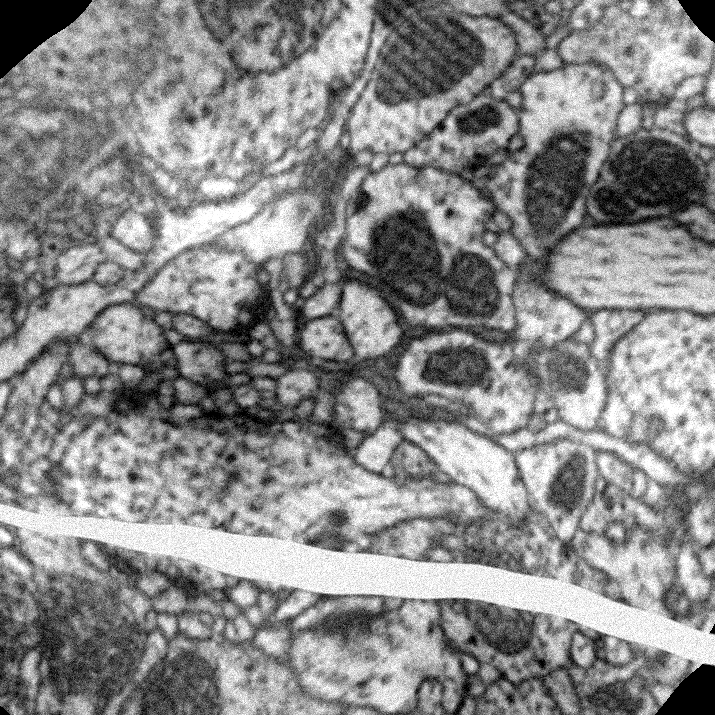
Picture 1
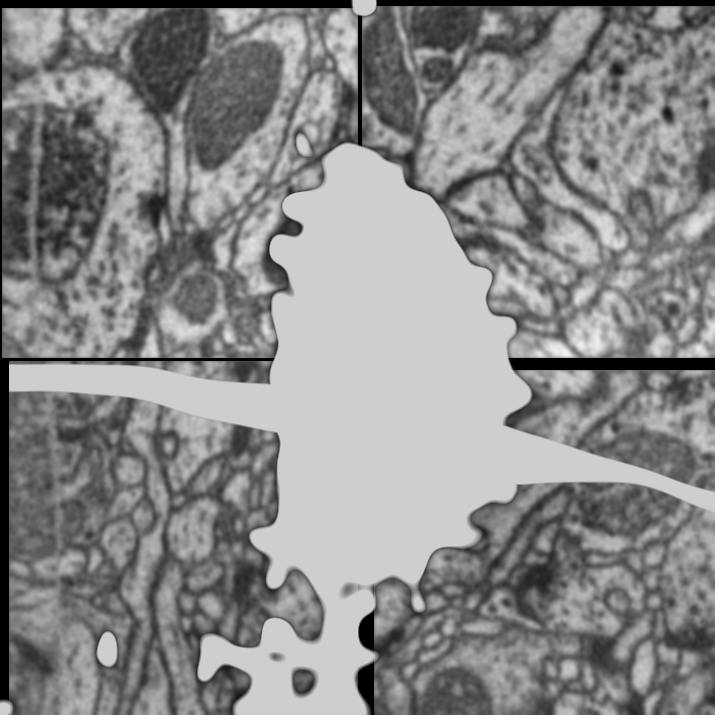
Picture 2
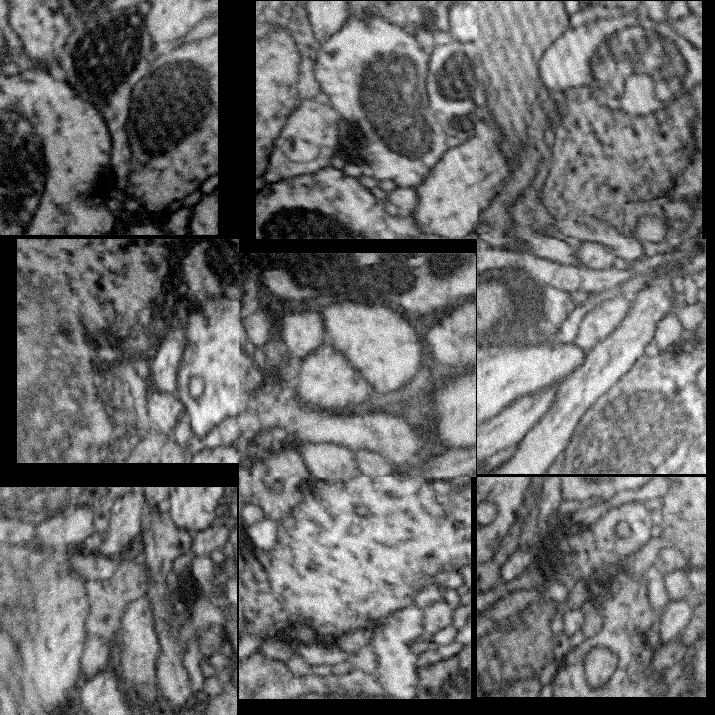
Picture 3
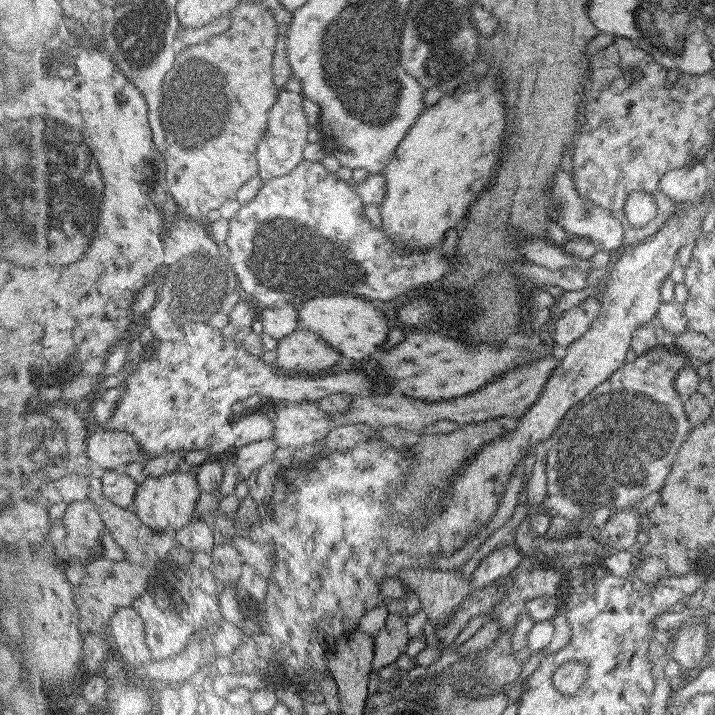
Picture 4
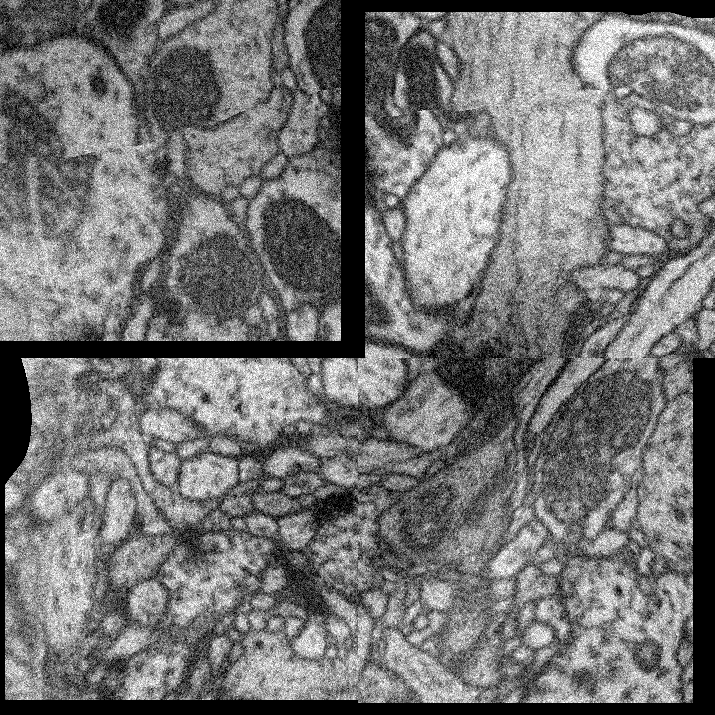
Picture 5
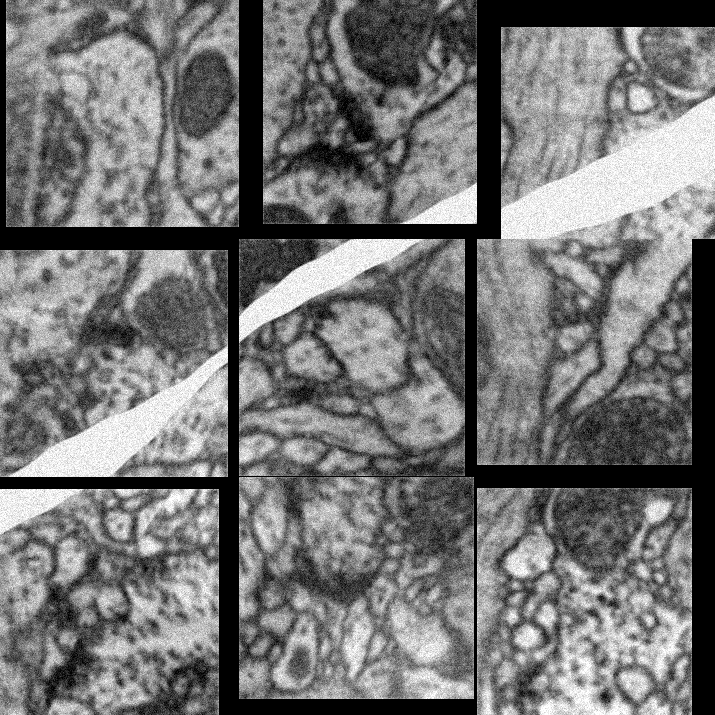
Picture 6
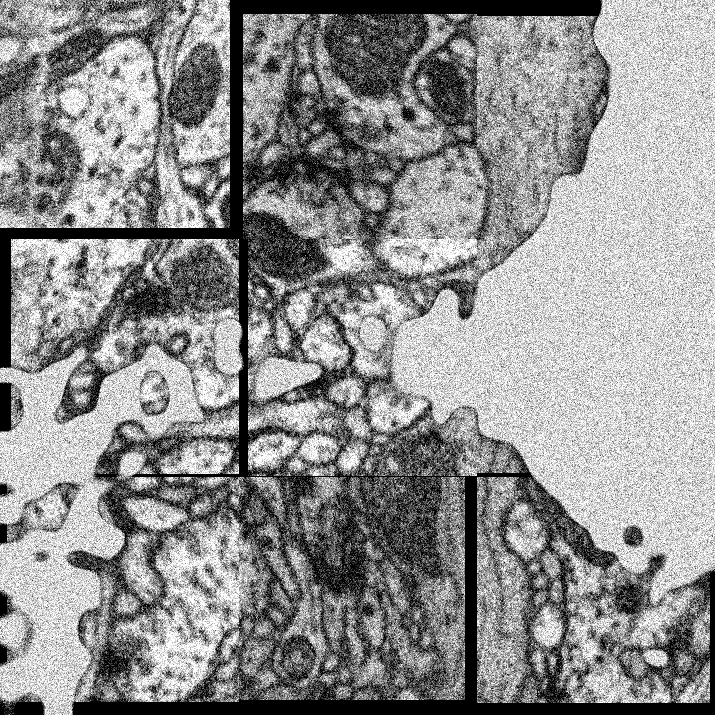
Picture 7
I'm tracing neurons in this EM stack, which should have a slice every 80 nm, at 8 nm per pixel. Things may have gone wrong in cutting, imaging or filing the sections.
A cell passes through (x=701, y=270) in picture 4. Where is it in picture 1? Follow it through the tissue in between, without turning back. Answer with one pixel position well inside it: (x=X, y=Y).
(x=643, y=573)

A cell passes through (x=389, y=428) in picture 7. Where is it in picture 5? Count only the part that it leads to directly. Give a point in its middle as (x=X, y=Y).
(x=436, y=415)

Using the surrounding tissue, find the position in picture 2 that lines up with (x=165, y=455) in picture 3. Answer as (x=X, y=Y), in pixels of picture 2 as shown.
(x=139, y=513)

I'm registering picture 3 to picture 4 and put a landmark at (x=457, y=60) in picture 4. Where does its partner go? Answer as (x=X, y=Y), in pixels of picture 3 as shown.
(x=473, y=116)

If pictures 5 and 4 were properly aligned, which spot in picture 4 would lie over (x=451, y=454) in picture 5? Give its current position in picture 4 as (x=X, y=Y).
(x=447, y=414)

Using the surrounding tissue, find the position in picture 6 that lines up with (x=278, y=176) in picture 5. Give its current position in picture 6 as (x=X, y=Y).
(x=274, y=183)

